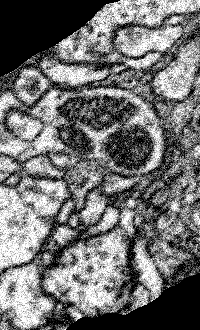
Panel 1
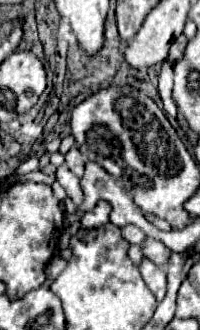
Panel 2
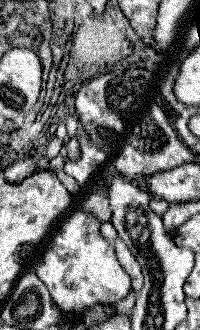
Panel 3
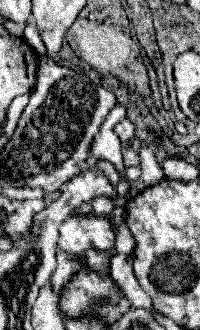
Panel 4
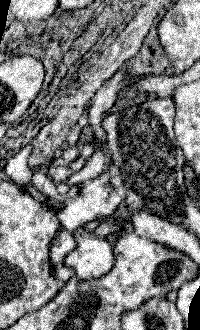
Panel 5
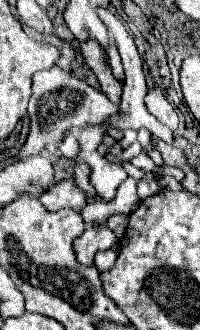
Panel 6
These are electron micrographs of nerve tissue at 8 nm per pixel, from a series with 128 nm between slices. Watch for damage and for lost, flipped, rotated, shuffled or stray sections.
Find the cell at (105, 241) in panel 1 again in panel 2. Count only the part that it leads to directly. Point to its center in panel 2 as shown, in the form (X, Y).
(12, 239)

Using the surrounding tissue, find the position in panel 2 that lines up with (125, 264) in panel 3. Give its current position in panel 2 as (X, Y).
(149, 292)

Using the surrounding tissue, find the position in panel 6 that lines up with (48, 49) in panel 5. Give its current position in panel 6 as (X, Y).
(179, 42)

